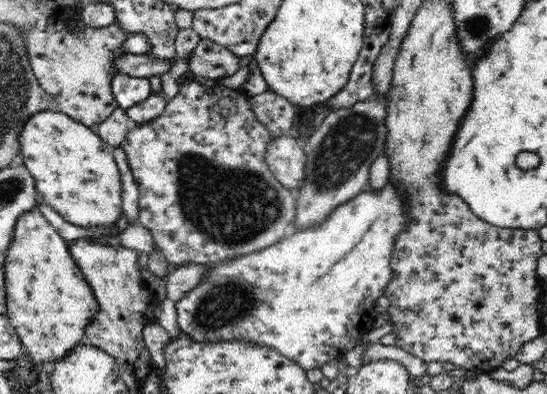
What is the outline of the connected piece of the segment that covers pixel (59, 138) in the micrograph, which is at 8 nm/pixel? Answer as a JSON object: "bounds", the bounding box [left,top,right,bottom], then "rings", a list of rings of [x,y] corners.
{"bounds":[19,109,123,228],"rings":[[[50,109],[44,112],[38,112],[38,114],[34,114],[30,120],[26,121],[25,126],[22,127],[20,142],[19,154],[22,156],[25,167],[29,169],[29,173],[34,177],[35,187],[40,195],[40,201],[52,207],[52,209],[54,209],[54,211],[56,211],[62,218],[64,218],[65,221],[71,222],[76,226],[90,228],[95,226],[108,226],[116,224],[116,221],[123,213],[121,176],[114,155],[116,148],[106,144],[106,142],[104,142],[104,140],[102,140],[102,138],[89,126],[73,120],[70,118],[70,116],[63,114],[62,112],[54,112]]]}

